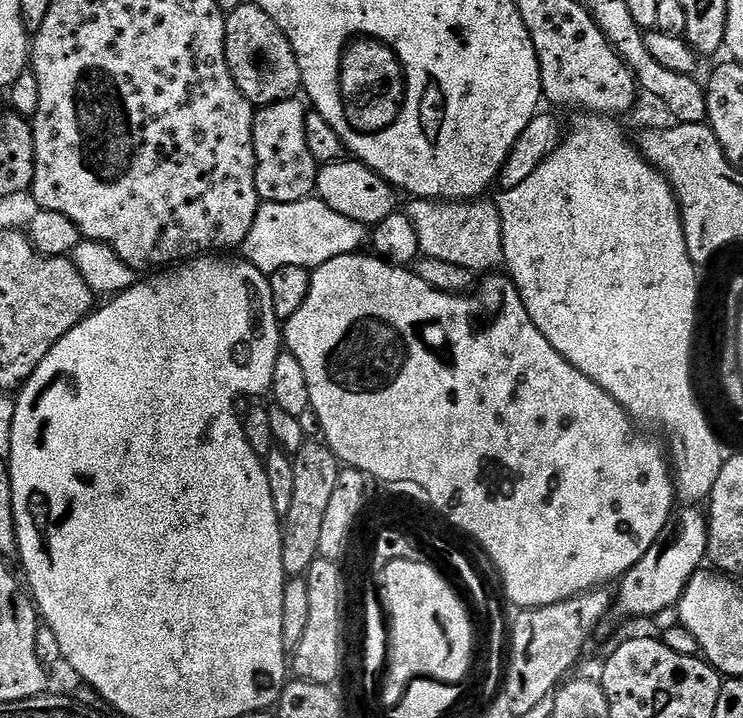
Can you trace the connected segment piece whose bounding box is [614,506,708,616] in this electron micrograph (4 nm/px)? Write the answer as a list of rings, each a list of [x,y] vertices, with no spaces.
[[[680,506],[666,522],[662,534],[646,554],[618,581],[614,608],[624,616],[656,616],[667,608],[675,609],[690,578],[701,571],[708,554],[708,517],[700,506]]]

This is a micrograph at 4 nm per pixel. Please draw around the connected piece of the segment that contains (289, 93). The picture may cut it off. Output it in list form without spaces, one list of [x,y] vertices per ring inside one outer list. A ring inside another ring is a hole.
[[[245,2],[238,10],[227,13],[224,21],[226,26],[226,62],[238,90],[254,106],[263,106],[291,100],[301,91],[298,60],[294,58],[294,50],[278,30],[278,22],[266,14],[254,2]]]

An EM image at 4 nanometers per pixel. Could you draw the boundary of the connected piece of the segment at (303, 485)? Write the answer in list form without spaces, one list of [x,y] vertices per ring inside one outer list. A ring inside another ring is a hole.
[[[305,442],[292,456],[294,466],[294,498],[290,501],[290,510],[282,517],[282,566],[289,577],[304,576],[309,566],[320,556],[318,541],[322,534],[322,521],[334,494],[334,485],[338,482],[338,474],[342,467],[341,461],[336,459],[327,443],[312,444]]]

